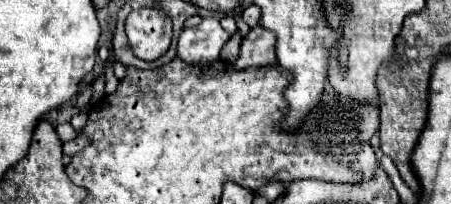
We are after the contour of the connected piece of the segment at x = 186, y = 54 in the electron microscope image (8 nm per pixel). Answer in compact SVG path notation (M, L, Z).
M217 17L203 19L193 29L183 29L177 45L177 57L191 65L207 65L219 59L229 33L221 27Z

